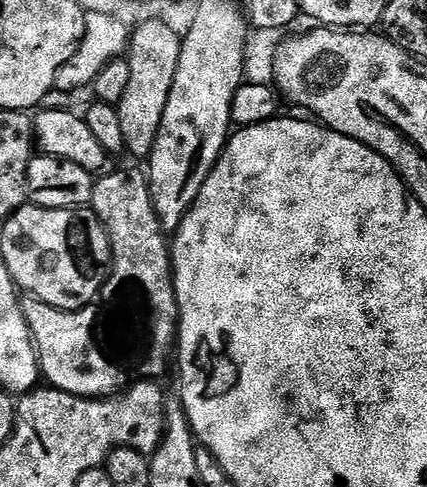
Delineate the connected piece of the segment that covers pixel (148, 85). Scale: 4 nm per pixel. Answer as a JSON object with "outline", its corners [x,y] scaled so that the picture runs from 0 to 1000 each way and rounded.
{"outline":[[[361,37],[354,45],[333,45],[323,55],[311,55],[300,105],[309,158],[274,216],[302,322],[349,326],[375,271],[375,246],[384,246],[384,222],[393,222],[393,197],[403,189],[403,164],[422,131],[424,105],[426,78],[393,47]]]}

